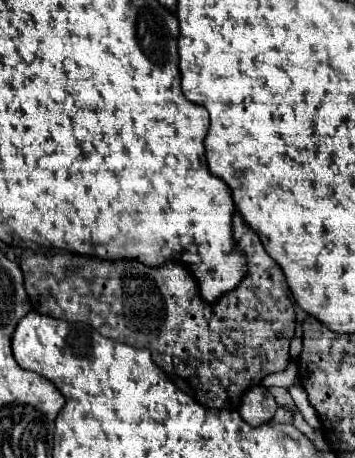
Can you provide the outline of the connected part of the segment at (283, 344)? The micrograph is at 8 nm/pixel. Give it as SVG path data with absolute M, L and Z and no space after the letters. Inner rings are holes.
M239 214L233 216L235 240L245 248L249 272L243 282L229 294L221 296L217 304L205 304L199 288L187 266L167 262L159 268L147 268L135 260L107 262L97 258L71 256L67 252L25 252L19 266L25 276L25 288L31 298L33 310L45 316L61 318L67 322L87 322L99 334L121 340L133 348L151 350L153 362L169 376L179 378L179 390L189 394L205 408L239 410L241 396L255 384L259 386L265 376L281 372L289 364L289 342L295 332L295 312L289 296L287 280L279 264L265 252L259 236L243 222Z

